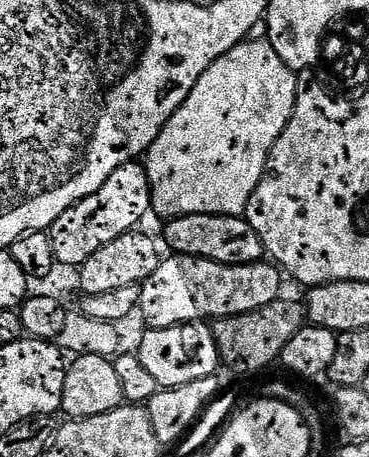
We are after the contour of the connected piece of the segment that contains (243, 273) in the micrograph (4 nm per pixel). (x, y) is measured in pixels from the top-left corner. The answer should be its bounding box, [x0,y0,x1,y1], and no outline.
[139,254,282,328]

